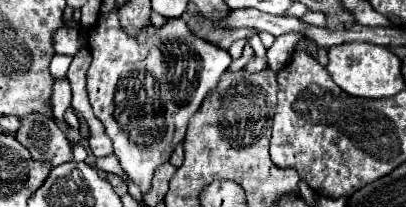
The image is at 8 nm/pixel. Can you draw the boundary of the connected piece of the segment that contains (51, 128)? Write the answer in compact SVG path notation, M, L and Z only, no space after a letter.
M40 114L22 118L22 128L18 130L16 140L30 150L34 160L50 162L52 168L72 160L72 148L64 132L54 120L42 118Z

